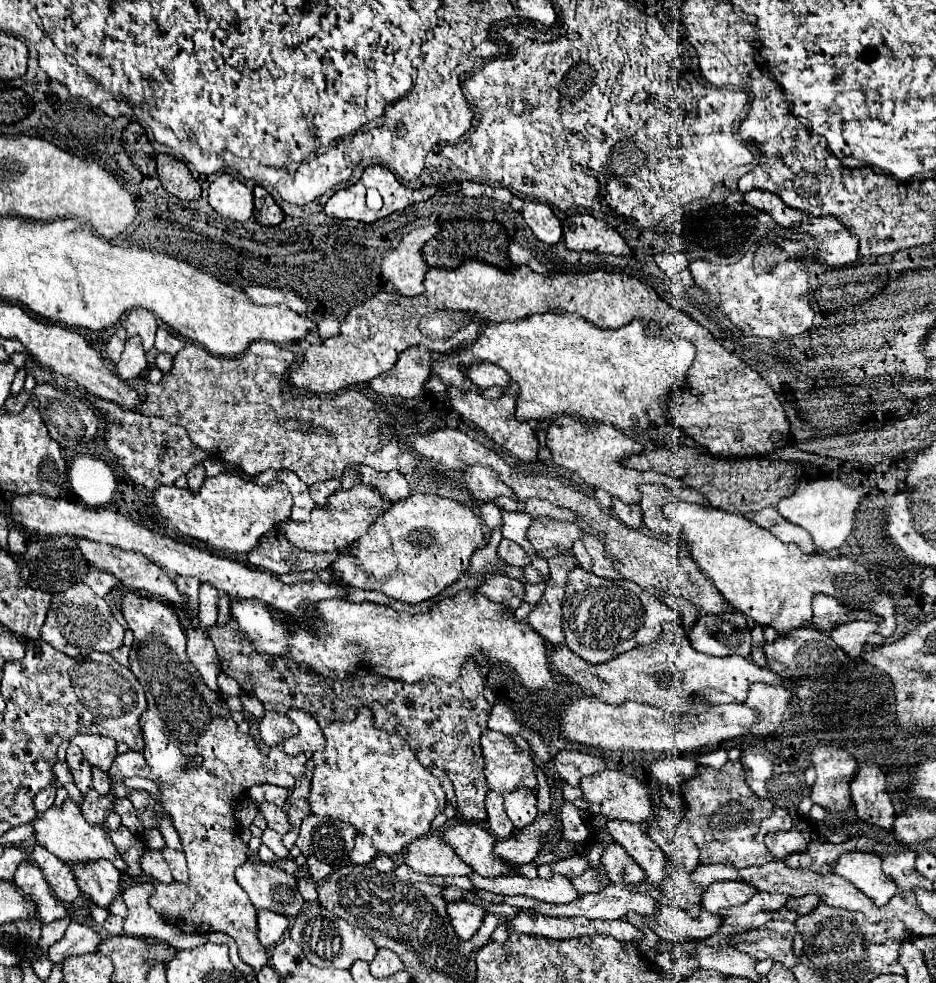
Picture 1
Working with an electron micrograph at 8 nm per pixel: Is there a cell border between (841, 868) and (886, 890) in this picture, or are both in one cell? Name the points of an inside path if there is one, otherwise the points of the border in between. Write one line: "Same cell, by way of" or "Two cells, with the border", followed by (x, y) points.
Same cell, by way of (879, 890)

